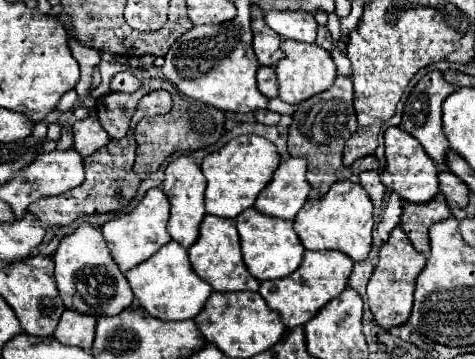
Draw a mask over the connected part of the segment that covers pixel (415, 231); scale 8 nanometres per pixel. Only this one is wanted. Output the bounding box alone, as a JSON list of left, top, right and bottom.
[402,192,450,256]

